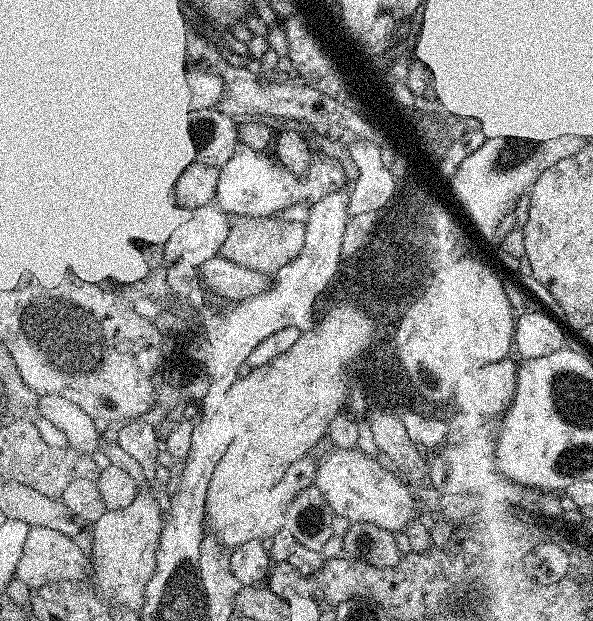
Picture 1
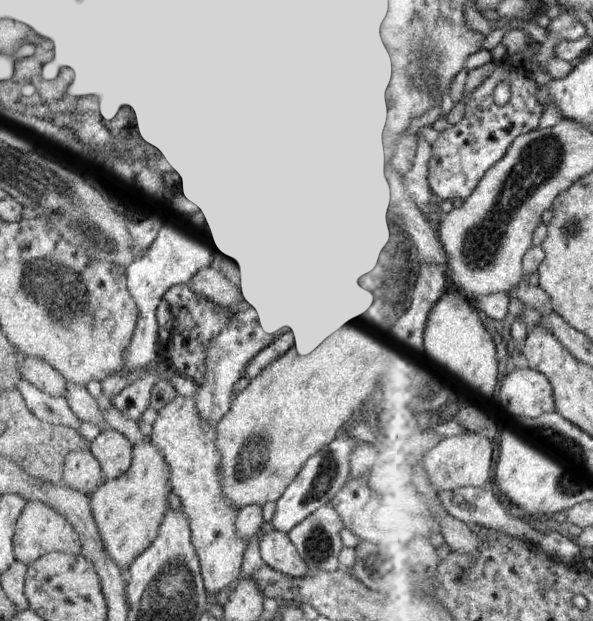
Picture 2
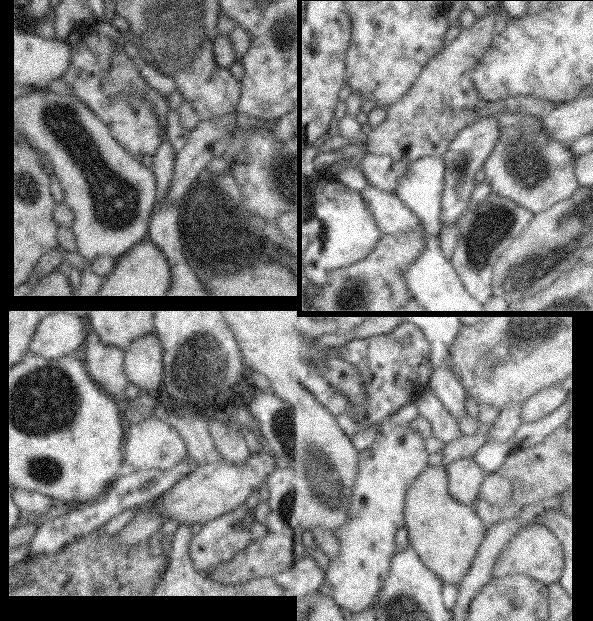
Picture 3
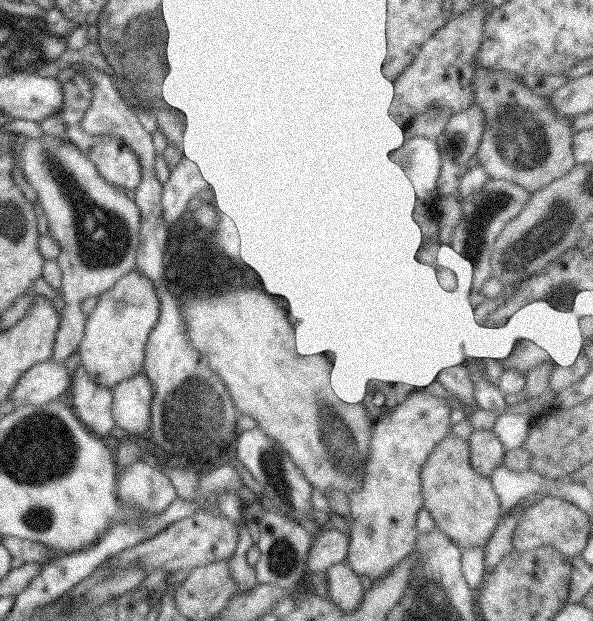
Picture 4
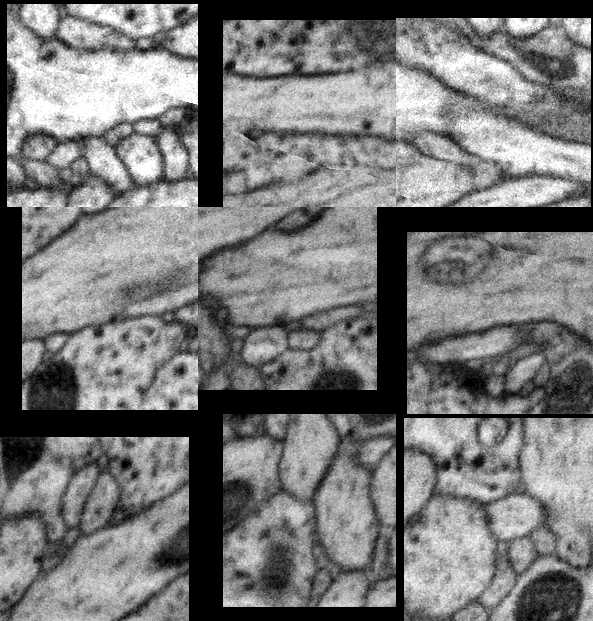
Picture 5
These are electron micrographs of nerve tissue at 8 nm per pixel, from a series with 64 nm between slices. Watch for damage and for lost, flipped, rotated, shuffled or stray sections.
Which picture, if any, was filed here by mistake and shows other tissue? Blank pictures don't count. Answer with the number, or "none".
5

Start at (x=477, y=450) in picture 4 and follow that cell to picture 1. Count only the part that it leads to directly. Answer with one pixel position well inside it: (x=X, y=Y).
(x=118, y=490)

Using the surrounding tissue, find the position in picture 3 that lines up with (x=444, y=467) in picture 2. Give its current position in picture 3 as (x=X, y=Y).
(x=168, y=449)

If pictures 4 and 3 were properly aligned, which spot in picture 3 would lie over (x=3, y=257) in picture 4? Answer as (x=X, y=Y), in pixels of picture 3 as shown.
(x=18, y=222)

